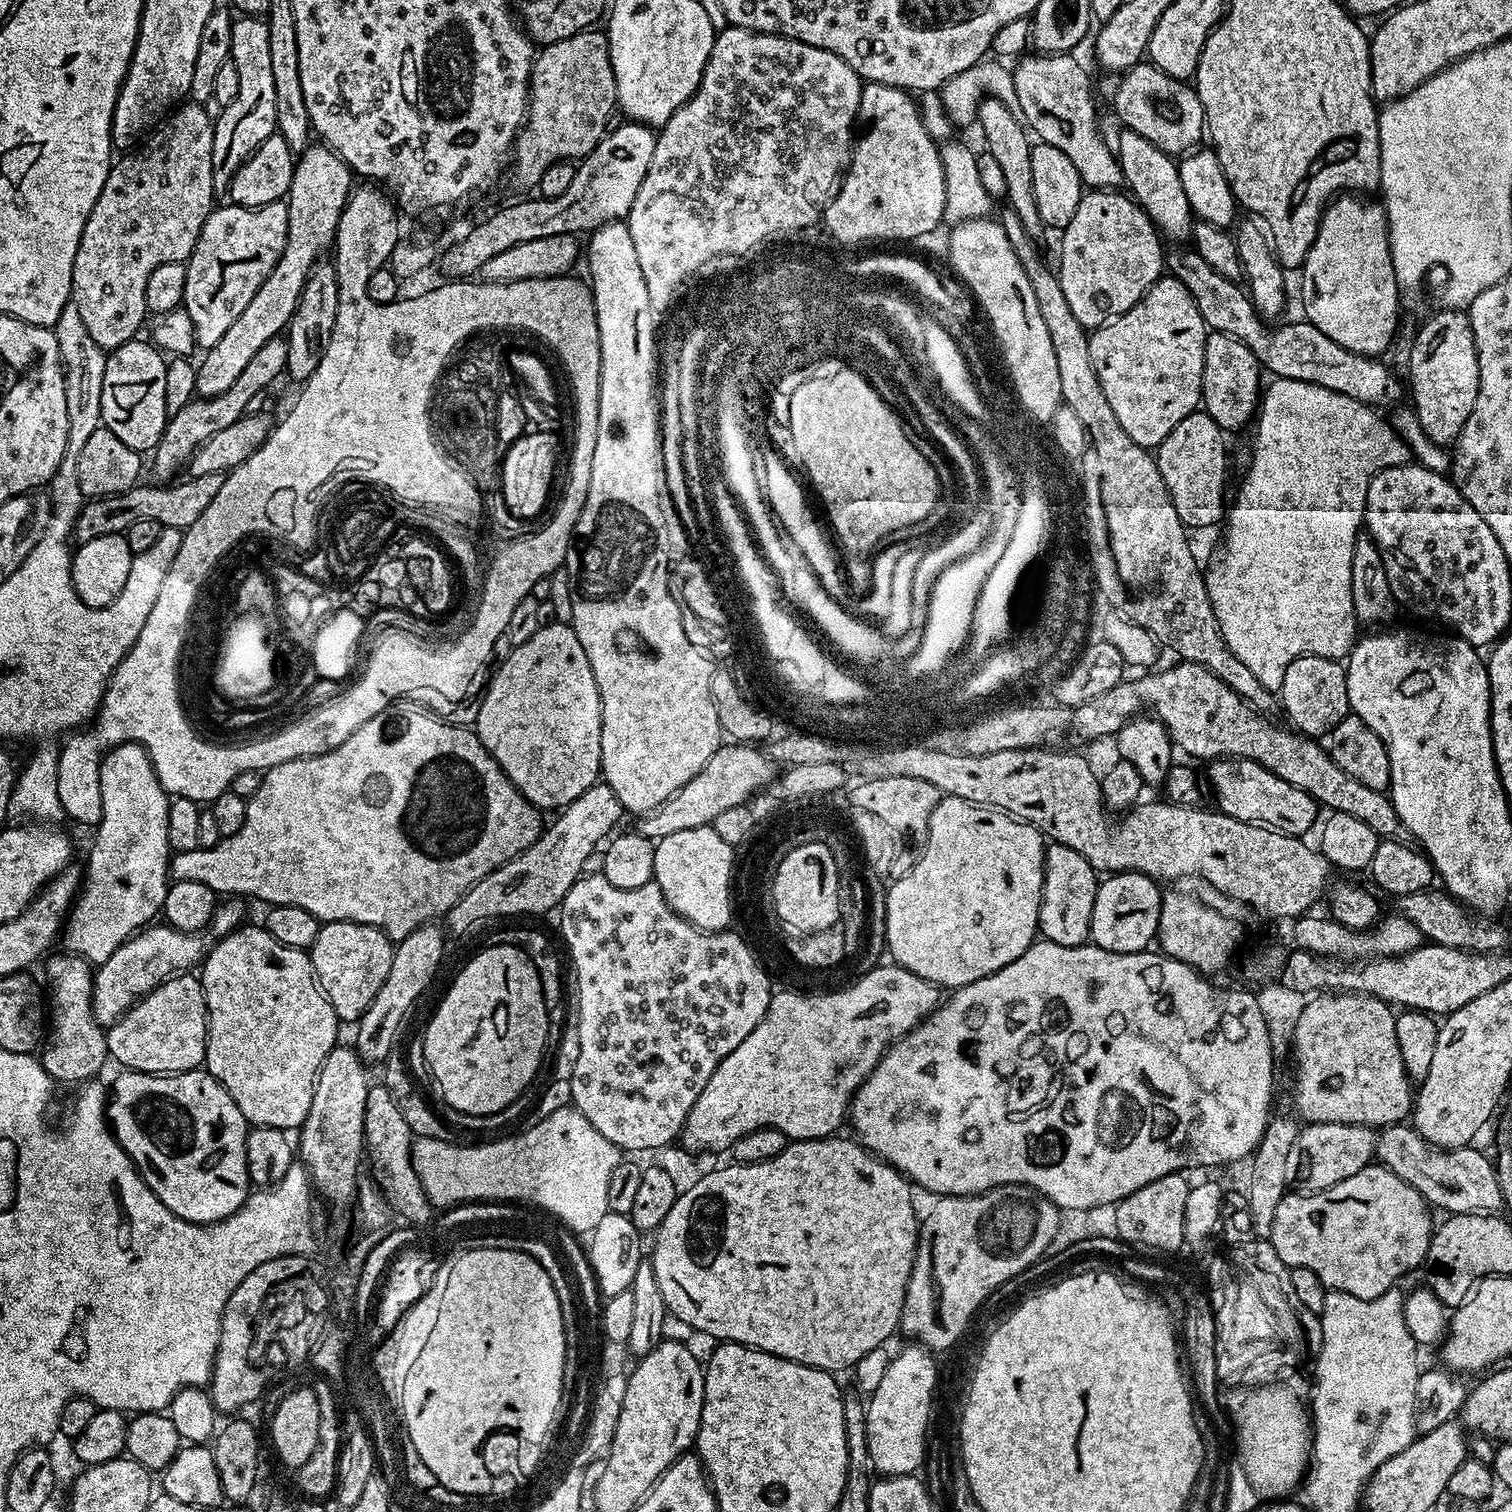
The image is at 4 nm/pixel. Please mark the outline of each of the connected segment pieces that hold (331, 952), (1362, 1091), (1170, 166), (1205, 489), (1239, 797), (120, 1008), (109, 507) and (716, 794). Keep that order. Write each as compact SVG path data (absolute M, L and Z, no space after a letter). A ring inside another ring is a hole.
M334 920L321 923L318 938L310 949L316 981L324 991L325 998L334 1006L336 1017L342 1022L358 1022L374 1002L386 974L390 974L390 962L394 951L393 941L380 928L355 924L349 920Z
M1325 991L1309 999L1294 1027L1290 1056L1296 1059L1296 1110L1301 1121L1310 1124L1361 1124L1373 1130L1409 1119L1414 1107L1414 1088L1398 1054L1393 1009L1378 997L1357 992Z
M1121 131L1120 141L1114 144L1118 153L1120 169L1124 172L1123 183L1128 184L1127 191L1133 200L1144 209L1152 220L1156 231L1168 242L1188 242L1192 240L1194 217L1190 202L1186 202L1186 190L1182 190L1180 165L1173 157L1168 156L1154 142L1146 142L1142 134Z
M1197 410L1190 413L1155 449L1156 465L1166 482L1166 486L1172 495L1174 510L1178 510L1178 518L1182 518L1185 528L1195 530L1195 528L1212 528L1216 523L1223 521L1226 516L1226 500L1224 504L1224 475L1228 472L1228 452L1224 449L1225 433L1210 418L1207 412Z
M1221 758L1207 765L1208 784L1216 795L1215 807L1230 818L1238 818L1247 824L1263 824L1285 832L1287 836L1307 837L1307 832L1317 827L1316 799L1290 782L1278 778L1258 762L1239 758Z
M148 926L118 946L93 975L92 1013L101 1026L111 1026L140 999L154 991L170 976L195 969L206 955L204 936L195 932L179 932L177 928Z
M223 472L202 474L184 478L181 484L172 482L167 486L156 486L160 488L137 486L113 496L97 496L89 499L74 521L75 539L77 536L77 541L83 542L102 538L106 534L124 534L127 533L130 526L134 526L134 522L146 522L147 520L158 522L161 529L183 530L194 526L194 522L198 522L198 518L202 518L206 506L210 506L210 502L214 502L218 490L222 490L224 478L225 473Z
M739 742L721 743L718 751L662 806L658 806L653 812L645 812L634 824L635 831L641 832L650 841L661 840L678 830L694 830L711 825L722 810L730 810L730 806L748 804L751 796L759 788L767 789L771 782L778 776L778 765L767 751L750 744Z

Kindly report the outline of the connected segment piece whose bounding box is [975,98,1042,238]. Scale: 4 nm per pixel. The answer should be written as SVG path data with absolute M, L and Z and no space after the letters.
M985 98L976 111L975 123L980 124L984 131L983 147L999 163L1000 169L1006 178L1006 204L1022 222L1028 235L1036 238L1042 231L1040 215L1038 214L1038 202L1034 198L1034 173L1030 166L1030 154L1032 153L1033 141L1026 131L1025 125L1002 102L991 98Z

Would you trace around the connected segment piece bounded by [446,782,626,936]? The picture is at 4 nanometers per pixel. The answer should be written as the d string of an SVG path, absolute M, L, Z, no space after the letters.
M597 782L578 794L578 798L574 798L574 802L567 804L557 816L560 817L549 828L547 825L525 852L472 885L469 892L446 914L449 933L452 931L460 936L479 920L492 920L495 916L539 917L551 908L559 908L570 886L580 879L585 859L601 847L605 838L613 835L612 827L620 819L625 819L626 813L622 802L618 802L618 794L614 794L608 784Z

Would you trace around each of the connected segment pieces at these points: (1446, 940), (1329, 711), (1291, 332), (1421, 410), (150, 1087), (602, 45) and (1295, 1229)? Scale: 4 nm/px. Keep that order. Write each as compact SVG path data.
M1425 890L1406 894L1399 897L1398 904L1400 904L1399 915L1405 916L1411 924L1418 926L1421 937L1434 944L1468 952L1499 953L1505 947L1503 944L1508 940L1506 929L1499 928L1496 922L1477 919L1471 911L1465 909L1459 900L1455 900L1443 890Z
M1302 655L1286 668L1278 700L1291 721L1289 723L1309 738L1322 738L1332 732L1338 722L1350 714L1349 691L1346 690L1347 669L1341 661L1322 655Z
M1169 247L1166 252L1166 268L1174 279L1182 282L1182 286L1186 286L1186 290L1190 290L1190 294L1198 306L1198 314L1202 314L1204 319L1204 327L1213 332L1226 334L1230 338L1238 338L1238 342L1242 342L1242 346L1246 346L1252 351L1254 358L1260 363L1261 369L1268 371L1269 368L1273 372L1271 374L1273 377L1294 378L1298 382L1314 382L1318 386L1326 386L1326 390L1334 390L1338 394L1346 394L1350 398L1354 398L1358 402L1369 406L1392 404L1399 398L1400 388L1402 392L1401 377L1399 380L1395 376L1397 373L1391 367L1388 369L1383 364L1385 362L1383 359L1359 356L1342 346L1338 346L1338 342L1326 338L1326 334L1322 334L1322 330L1318 330L1318 326L1308 323L1303 318L1297 319L1297 324L1280 324L1271 332L1264 325L1267 323L1262 319L1260 313L1256 311L1251 299L1246 295L1245 289L1237 281L1218 274L1218 270L1214 270L1214 266L1209 266L1202 259L1202 254L1198 254L1195 247Z
M1455 308L1439 311L1411 337L1406 388L1412 391L1412 408L1425 438L1432 444L1452 446L1474 410L1480 389L1480 371L1467 311Z
M124 1070L119 1074L121 1076L113 1082L112 1088L110 1084L110 1095L106 1100L106 1119L111 1127L113 1136L122 1146L124 1153L134 1162L134 1166L140 1171L140 1177L148 1183L150 1190L154 1190L154 1194L171 1212L178 1214L178 1218L189 1220L195 1224L213 1224L219 1220L225 1220L230 1214L237 1212L247 1202L250 1195L248 1163L246 1162L246 1138L250 1131L250 1125L244 1119L242 1110L238 1110L234 1098L230 1098L228 1091L207 1070L174 1072L171 1074Z
M591 28L585 32L579 32L576 35L571 35L570 38L562 39L561 42L554 42L552 44L545 45L538 53L536 59L533 61L532 74L529 80L529 115L528 123L525 123L521 128L521 132L516 138L515 144L513 144L512 151L512 163L510 166L510 172L512 168L512 176L520 186L532 186L537 187L543 174L550 168L552 164L558 161L566 160L580 160L586 157L589 152L599 143L601 138L607 131L608 118L613 110L617 107L617 84L614 82L613 67L610 64L609 58L609 46L607 35L603 32L596 32L597 29Z
M1373 1162L1358 1170L1354 1178L1346 1178L1346 1182L1338 1182L1321 1192L1285 1195L1275 1211L1271 1242L1274 1250L1278 1250L1278 1258L1282 1258L1289 1268L1314 1270L1314 1274L1322 1278L1325 1288L1354 1294L1354 1298L1373 1300L1386 1294L1386 1290L1397 1287L1407 1272L1427 1261L1434 1231L1432 1215L1433 1209L1414 1186L1402 1182L1398 1174Z

